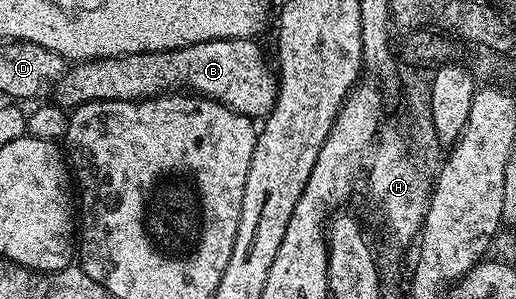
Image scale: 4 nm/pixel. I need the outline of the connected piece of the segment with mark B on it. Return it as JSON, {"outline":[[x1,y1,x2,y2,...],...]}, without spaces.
{"outline":[[213,38,209,42,197,42,193,46,168,52,138,52,128,56,75,62,55,85,53,100,54,103,70,110,79,104,87,104,90,100,151,100,154,96,165,96,170,92,184,92,216,100,218,104,224,104,226,108,231,108,242,116,263,118,275,104,277,76,272,65,271,68,267,65,262,50,255,43,251,38]]}

